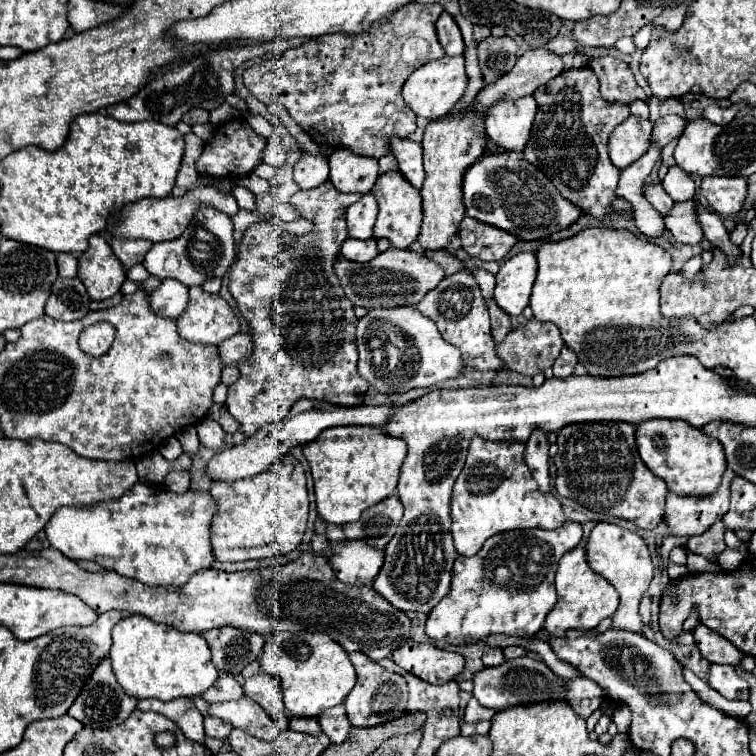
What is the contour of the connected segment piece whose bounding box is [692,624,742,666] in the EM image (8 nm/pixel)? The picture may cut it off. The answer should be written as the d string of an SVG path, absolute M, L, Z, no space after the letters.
M698 624L692 630L692 634L694 634L694 640L696 640L696 646L700 648L702 656L708 658L708 662L730 664L730 666L740 664L742 652L736 650L736 646L732 646L726 638L720 638L720 634L708 630L704 624Z

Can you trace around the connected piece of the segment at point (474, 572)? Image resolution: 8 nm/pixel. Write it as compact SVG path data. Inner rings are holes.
M564 522L558 530L512 530L500 532L484 542L474 556L458 556L452 570L450 592L432 608L426 634L444 644L482 644L490 636L534 636L548 610L556 606L554 576L558 560L582 540L578 522Z

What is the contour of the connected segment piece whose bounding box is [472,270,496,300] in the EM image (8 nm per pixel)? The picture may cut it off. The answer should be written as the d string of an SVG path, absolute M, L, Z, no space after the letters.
M472 270L472 274L474 274L476 282L480 284L482 296L484 296L486 300L488 300L488 298L492 298L492 292L494 292L494 282L496 282L496 278L494 278L490 272L486 272L486 270Z

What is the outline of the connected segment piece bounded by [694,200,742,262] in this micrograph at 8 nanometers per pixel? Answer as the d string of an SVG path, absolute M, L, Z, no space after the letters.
M694 200L694 210L696 210L696 218L698 218L698 224L702 226L704 236L706 236L714 246L722 248L722 250L728 254L730 262L734 262L734 260L740 256L742 250L730 242L728 230L724 228L720 216L714 214L714 212L710 212L708 208L704 208L698 200Z

